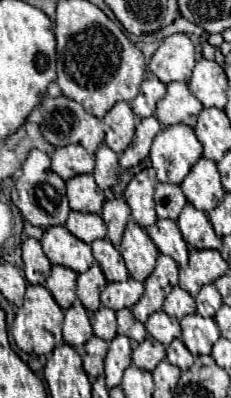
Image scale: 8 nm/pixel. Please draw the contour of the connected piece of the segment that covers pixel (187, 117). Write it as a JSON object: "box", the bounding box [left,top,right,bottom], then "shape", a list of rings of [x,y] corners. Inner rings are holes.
{"box":[155,83,203,127],"shape":[[[169,83],[167,85],[167,95],[157,103],[155,117],[165,127],[177,125],[177,123],[195,127],[201,109],[203,109],[201,101],[197,101],[189,93],[187,83]]]}

